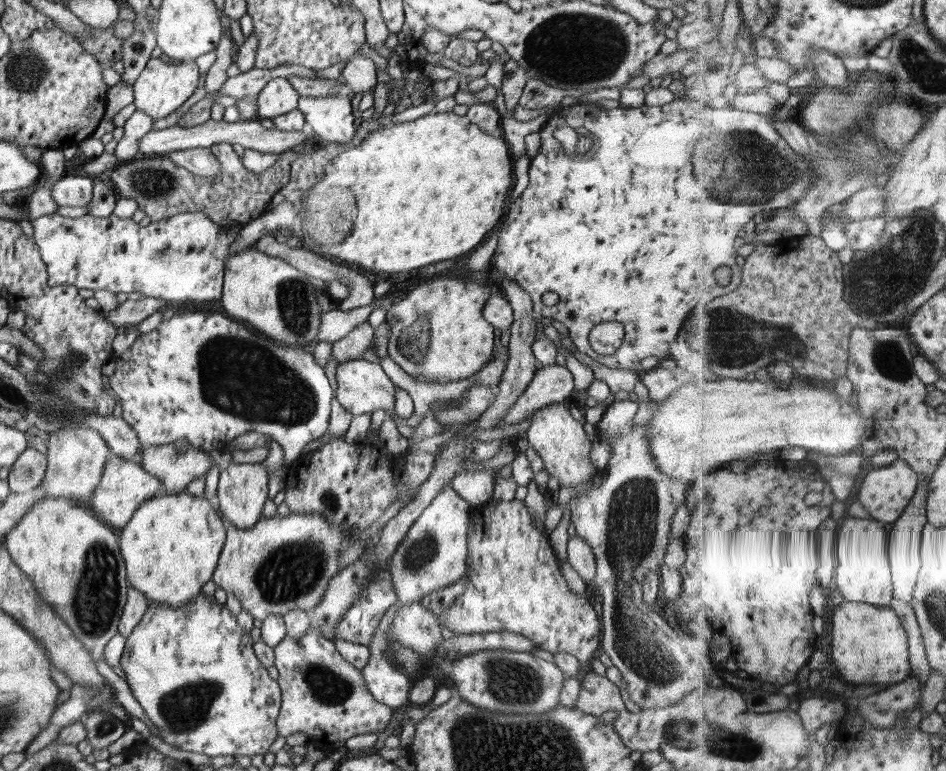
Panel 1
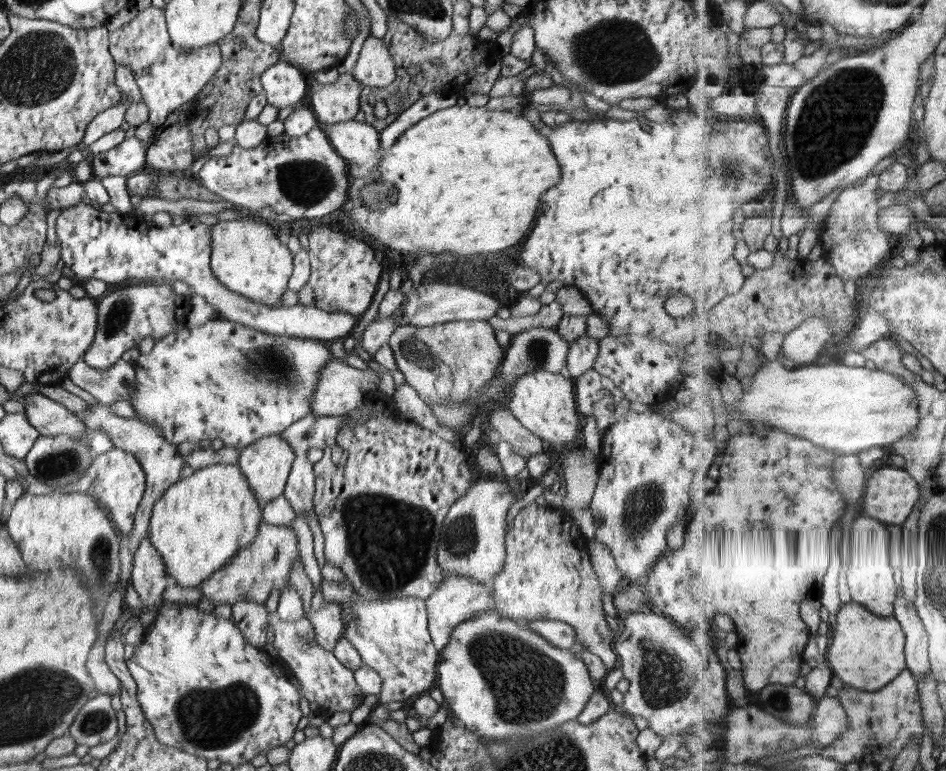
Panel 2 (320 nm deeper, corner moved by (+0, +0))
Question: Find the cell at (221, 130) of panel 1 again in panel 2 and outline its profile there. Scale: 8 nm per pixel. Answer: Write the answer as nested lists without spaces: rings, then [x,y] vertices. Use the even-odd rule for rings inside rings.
[[[137,138],[124,139],[118,146],[91,155],[91,170],[96,178],[106,176],[128,176],[130,172],[146,166],[145,158],[148,152],[148,144],[143,144]]]

